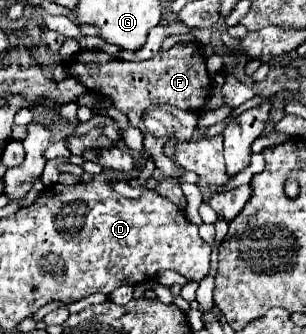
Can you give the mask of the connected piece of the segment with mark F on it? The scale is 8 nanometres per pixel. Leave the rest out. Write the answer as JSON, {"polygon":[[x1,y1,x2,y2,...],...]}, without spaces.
{"polygon":[[196,42,176,44,166,52,158,52,144,62,124,62,102,50,81,50,67,64,70,76,84,84,92,94,110,98,114,108,130,118,132,126,138,126,142,114,150,106,170,104,182,110,202,110,206,98,214,90,212,78,206,72,206,62]]}

